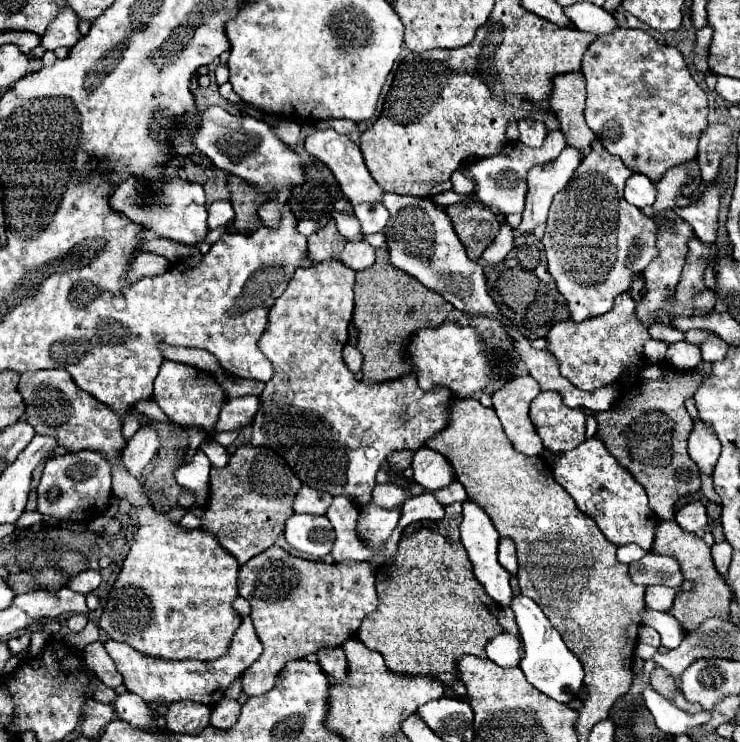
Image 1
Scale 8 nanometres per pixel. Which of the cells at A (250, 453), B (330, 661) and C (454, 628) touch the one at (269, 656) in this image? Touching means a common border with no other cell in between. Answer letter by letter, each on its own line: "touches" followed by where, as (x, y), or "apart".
A: touches (257, 554)
B: touches (328, 647)
C: touches (377, 602)

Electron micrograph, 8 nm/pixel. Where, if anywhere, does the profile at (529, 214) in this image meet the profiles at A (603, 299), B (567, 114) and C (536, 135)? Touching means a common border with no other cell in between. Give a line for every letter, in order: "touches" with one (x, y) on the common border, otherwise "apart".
A: touches (570, 179)
B: touches (575, 147)
C: apart

